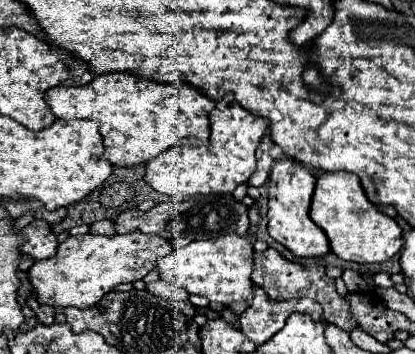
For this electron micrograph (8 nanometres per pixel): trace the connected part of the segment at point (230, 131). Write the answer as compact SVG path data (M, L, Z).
M226 94L208 114L208 122L210 136L206 148L172 146L146 164L144 182L178 201L196 194L230 194L238 184L248 182L250 174L256 170L254 152L260 144L260 138L268 130L268 120L250 114L236 102L234 94Z

